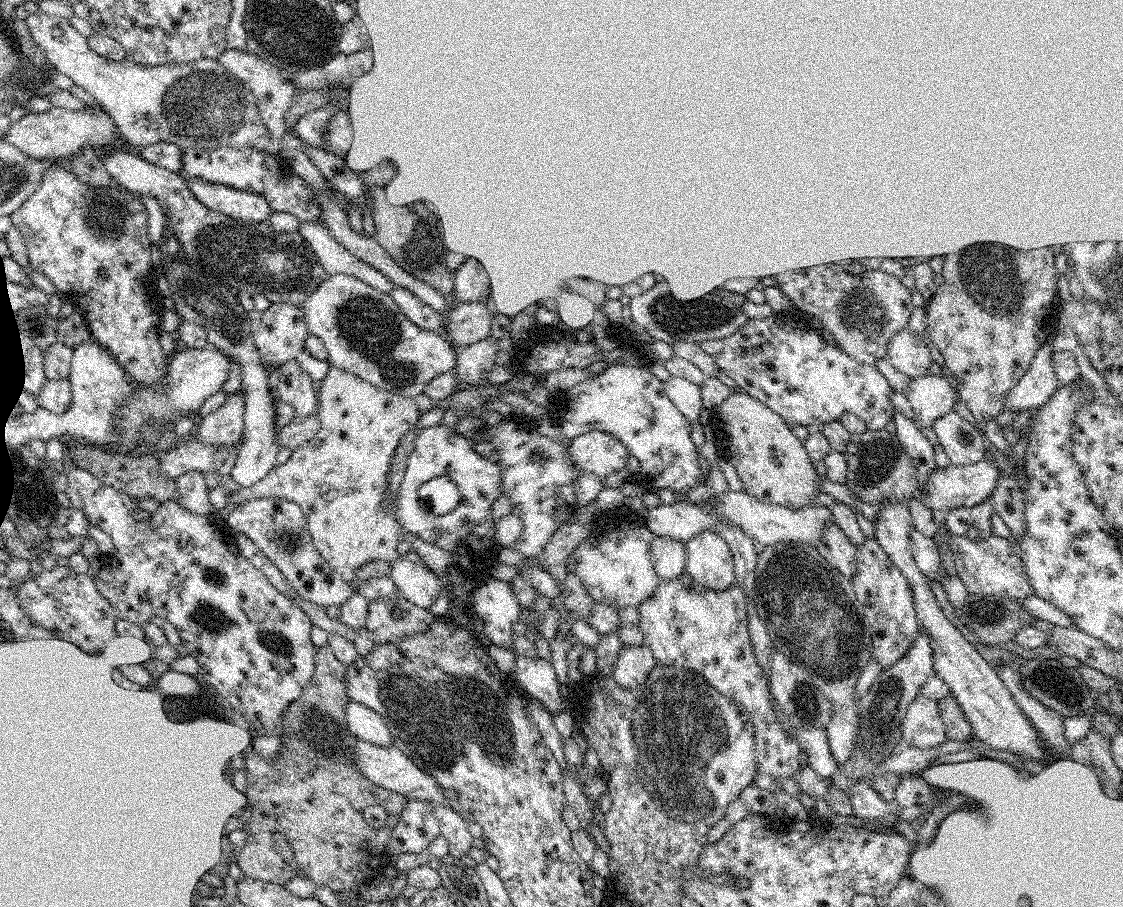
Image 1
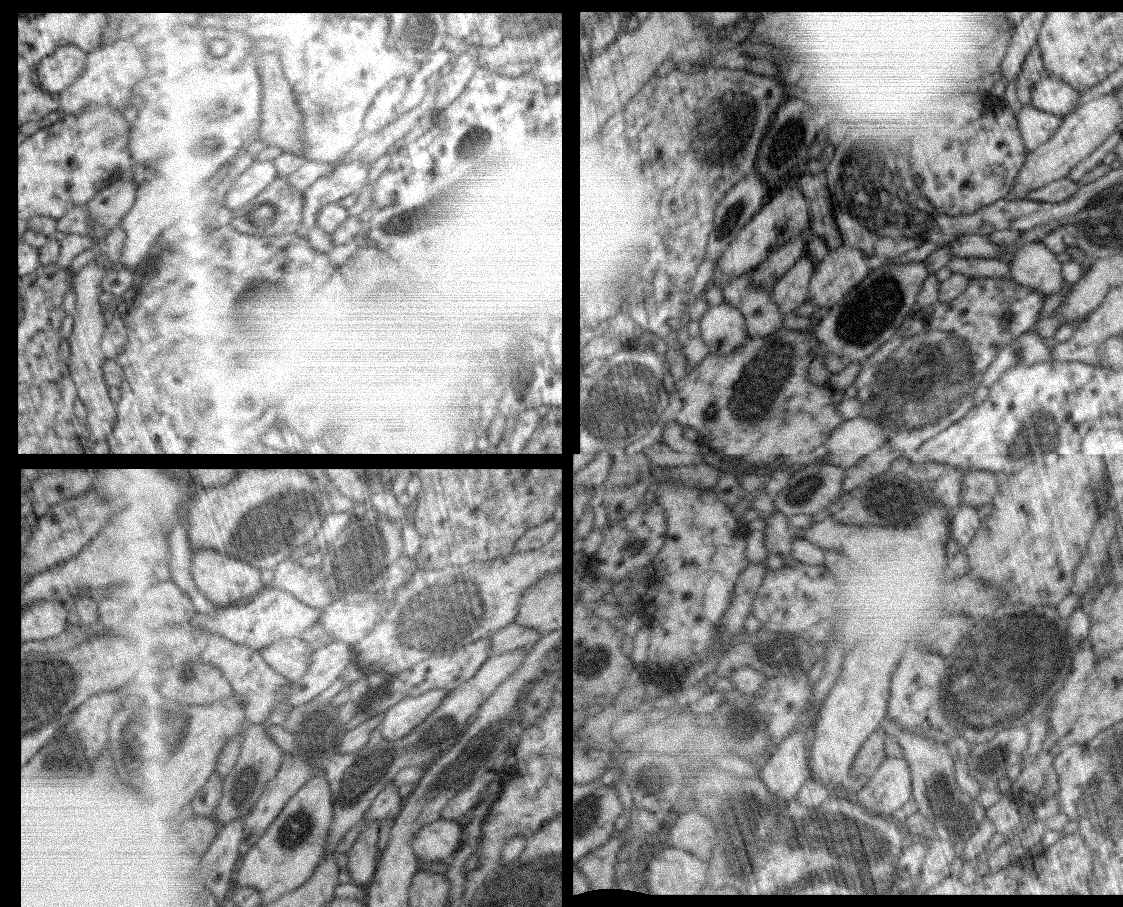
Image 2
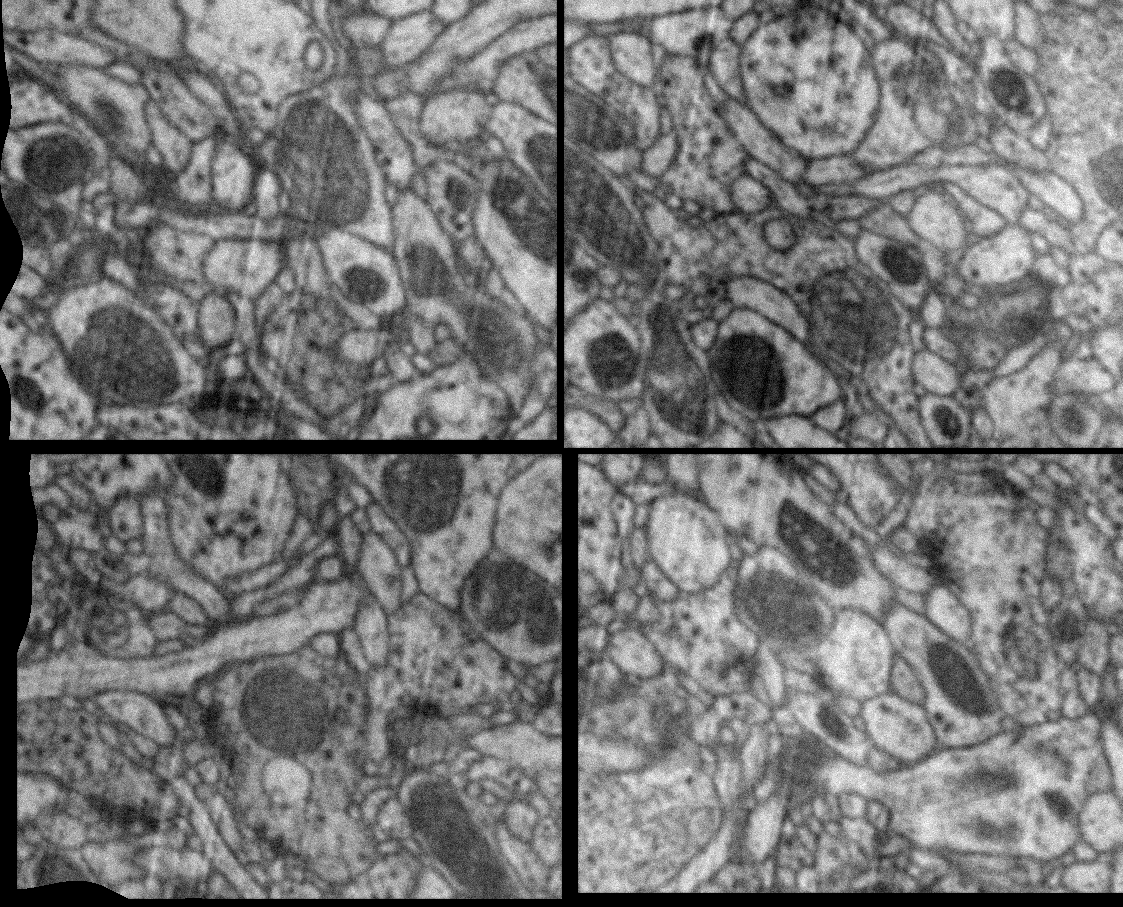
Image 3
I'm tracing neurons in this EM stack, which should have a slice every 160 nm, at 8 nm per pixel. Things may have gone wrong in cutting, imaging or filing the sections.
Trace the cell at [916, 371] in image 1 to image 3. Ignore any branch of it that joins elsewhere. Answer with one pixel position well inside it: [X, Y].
[938, 377]

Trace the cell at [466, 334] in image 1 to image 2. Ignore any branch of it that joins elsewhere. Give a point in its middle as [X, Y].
[197, 834]

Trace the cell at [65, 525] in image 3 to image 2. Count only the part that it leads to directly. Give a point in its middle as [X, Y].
[445, 192]

